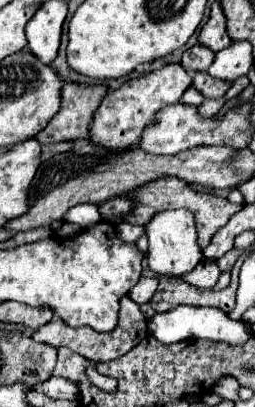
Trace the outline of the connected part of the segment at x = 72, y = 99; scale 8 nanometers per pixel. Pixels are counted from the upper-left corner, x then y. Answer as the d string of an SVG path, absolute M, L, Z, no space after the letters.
M65 81L61 91L61 109L37 135L37 139L41 143L51 143L89 137L89 125L105 95L105 85L83 85Z

